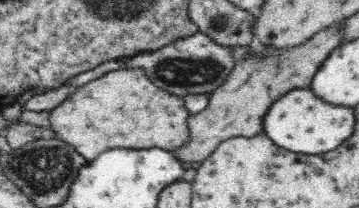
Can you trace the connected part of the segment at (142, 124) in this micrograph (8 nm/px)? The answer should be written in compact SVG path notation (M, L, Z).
M120 68L78 87L58 107L48 112L48 126L52 128L55 137L70 144L87 162L91 162L103 151L116 149L116 147L143 150L160 148L172 152L190 139L188 124L186 124L189 115L188 110L182 105L182 98L152 84L148 78L144 77L144 70Z

